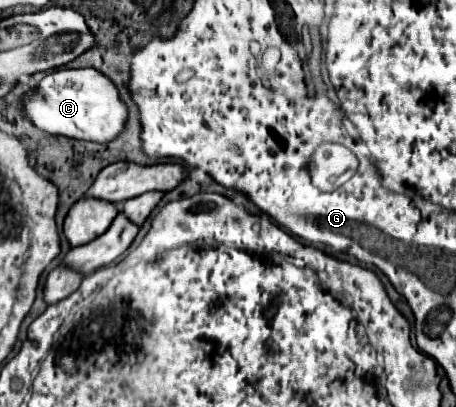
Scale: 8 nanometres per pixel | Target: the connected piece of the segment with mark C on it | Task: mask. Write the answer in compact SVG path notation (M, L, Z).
M56 69L46 73L34 91L20 97L20 113L44 133L94 143L112 141L124 129L128 115L114 83L96 69Z

